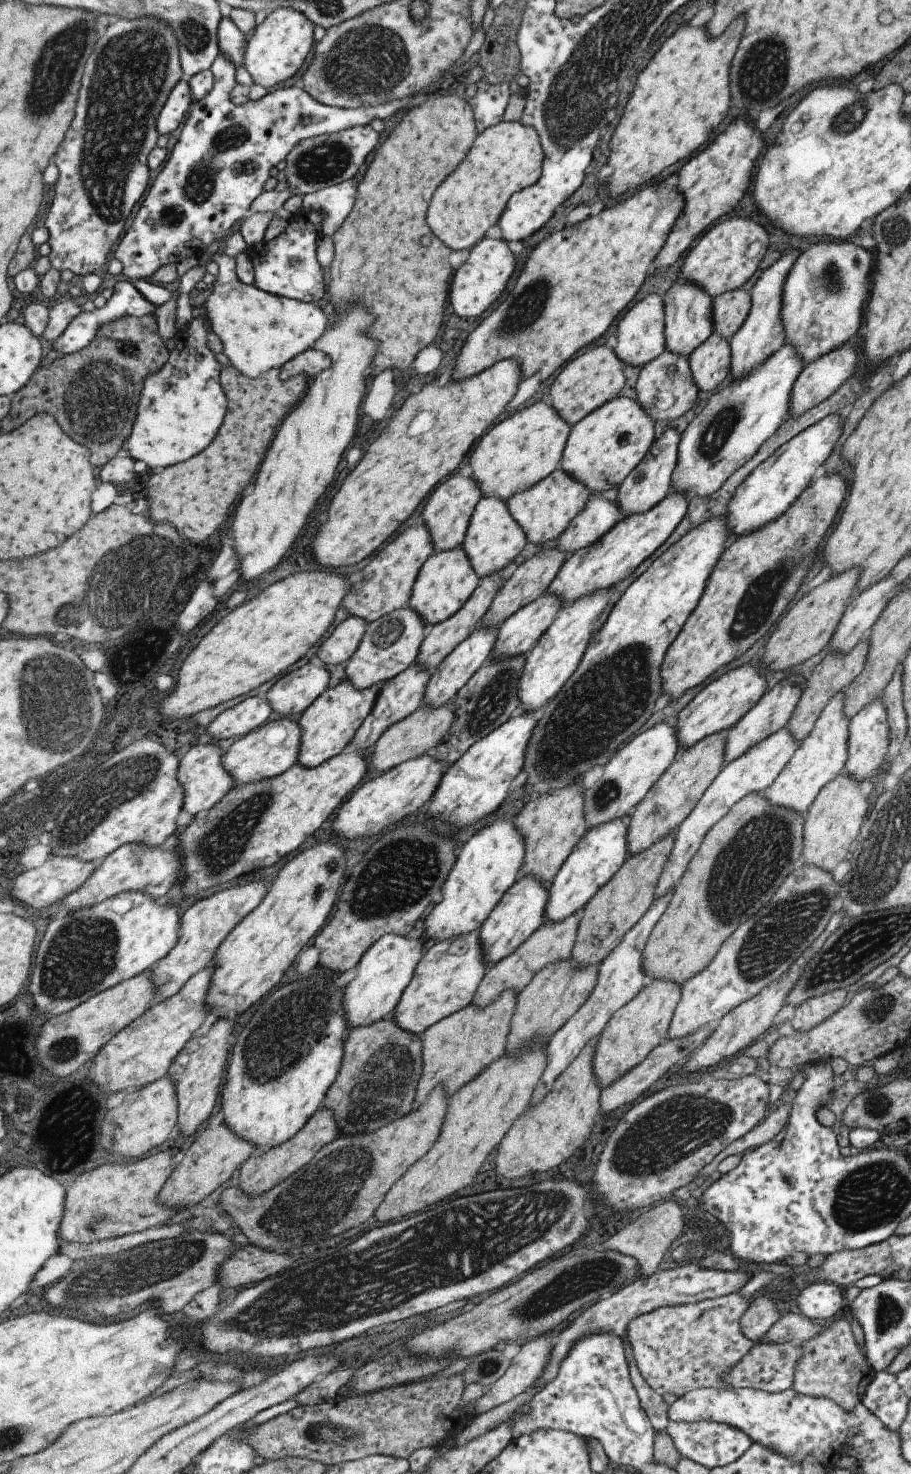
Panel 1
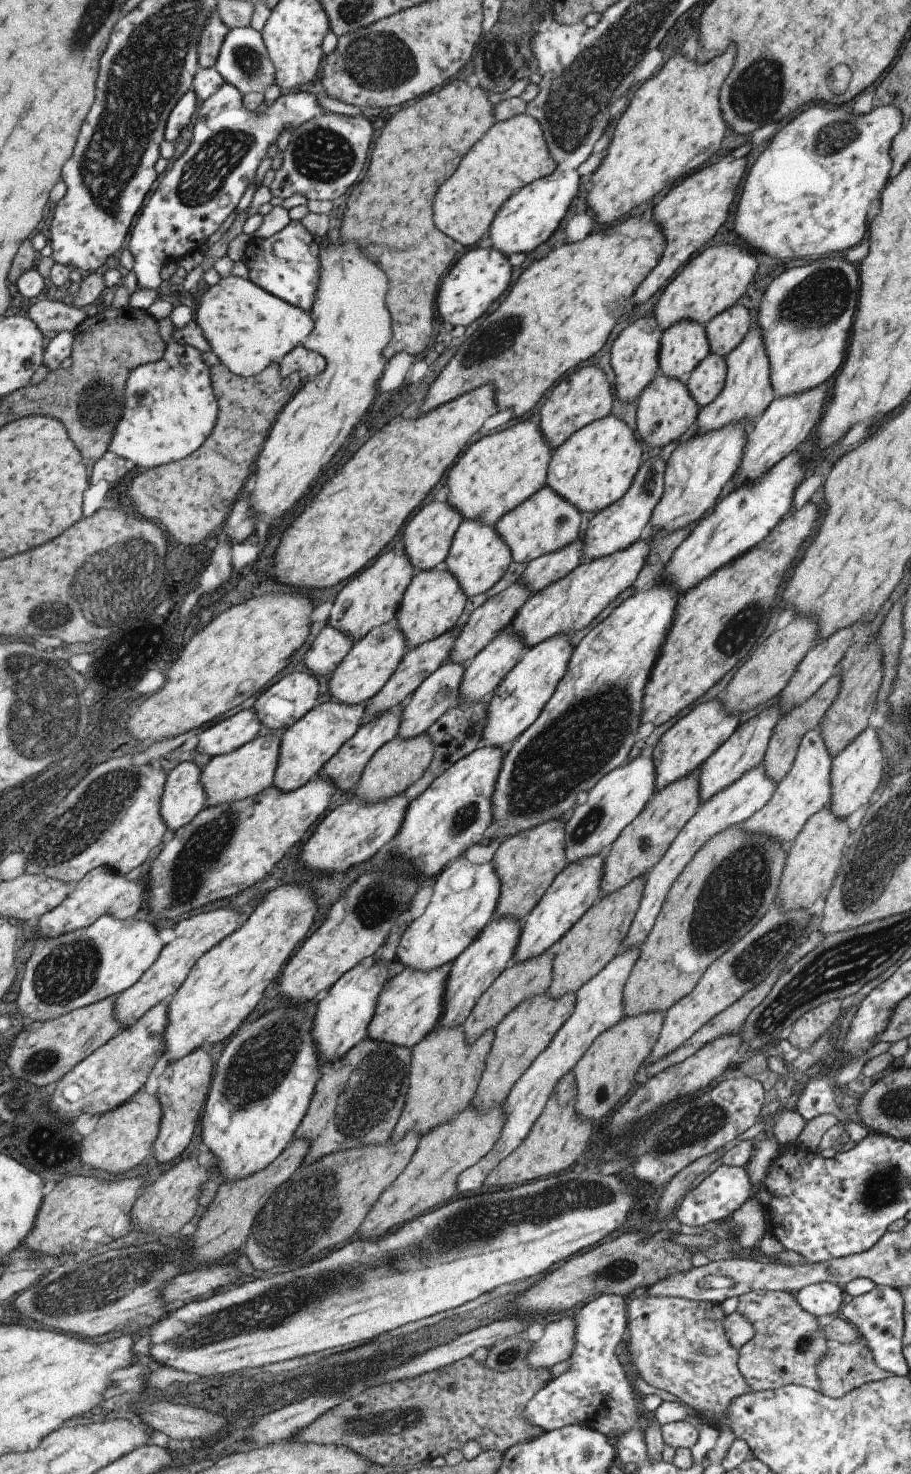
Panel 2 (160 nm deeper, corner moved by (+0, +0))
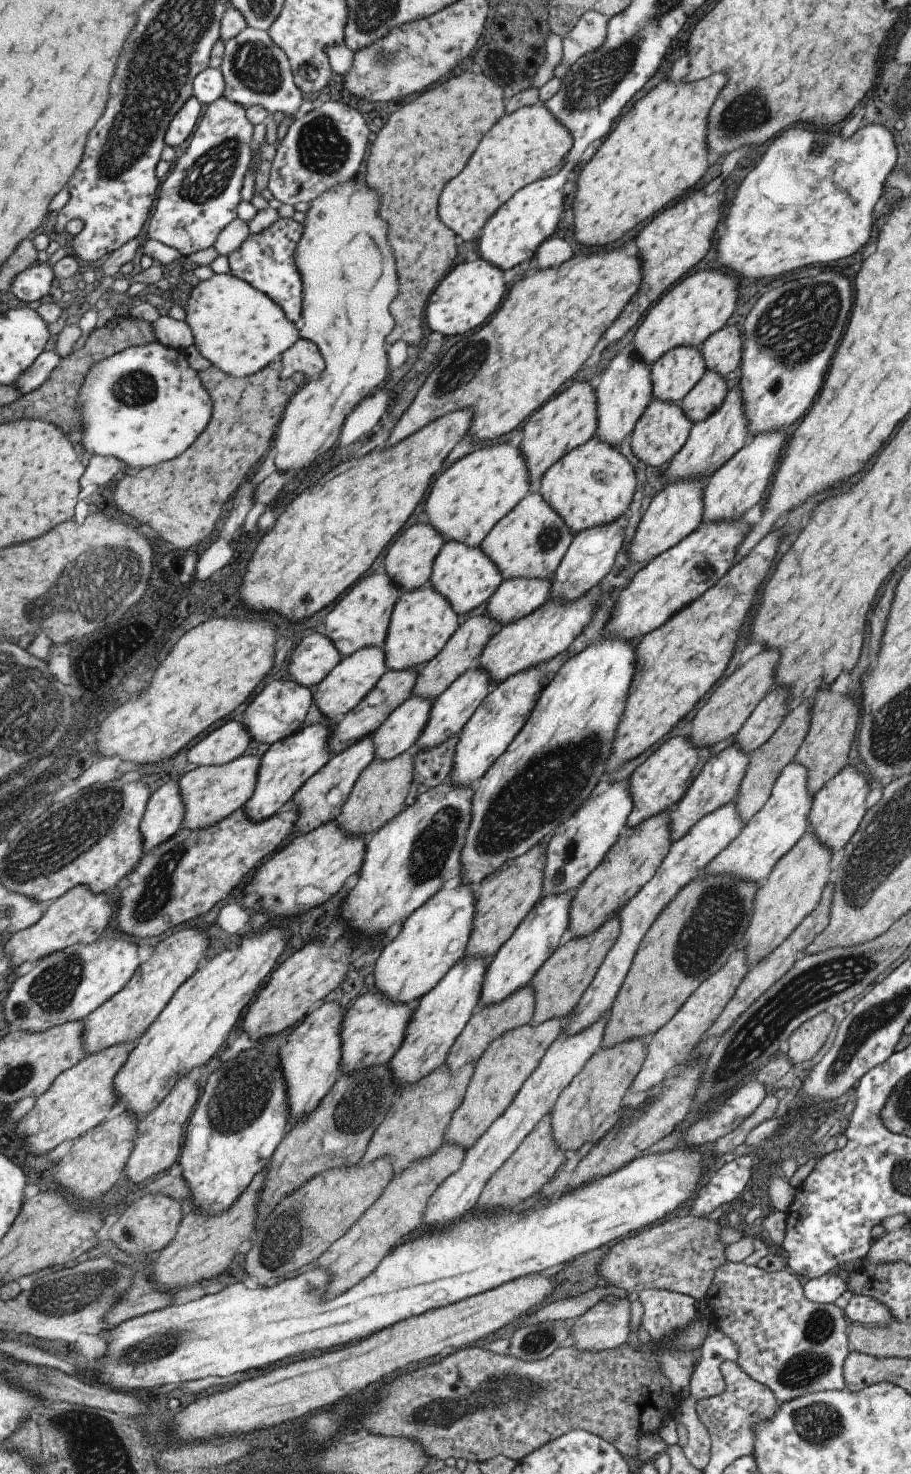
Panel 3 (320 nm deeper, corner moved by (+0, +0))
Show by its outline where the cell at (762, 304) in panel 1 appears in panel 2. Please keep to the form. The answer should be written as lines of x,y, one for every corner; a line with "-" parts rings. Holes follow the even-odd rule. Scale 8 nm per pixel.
756,325
748,330
744,339
724,358
726,361
726,375
721,392
708,404
698,409
695,435
704,435
709,431
718,431
730,423
737,423
742,419
753,419
769,406
778,394
774,393
768,381
769,363
764,351
764,339

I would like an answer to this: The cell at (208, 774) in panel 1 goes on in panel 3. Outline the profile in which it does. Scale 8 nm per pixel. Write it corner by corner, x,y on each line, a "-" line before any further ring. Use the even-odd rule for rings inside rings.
179,780
169,781
153,793
140,826
145,854
179,832
184,824
185,813
187,803
180,793

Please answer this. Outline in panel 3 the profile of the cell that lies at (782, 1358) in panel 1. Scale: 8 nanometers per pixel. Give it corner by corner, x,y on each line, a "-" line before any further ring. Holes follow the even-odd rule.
727,1261
715,1271
713,1280
709,1285
706,1296
704,1297
704,1302
707,1304
707,1306
711,1307
710,1317
708,1318
709,1322
713,1323
713,1326
715,1326
717,1329
720,1328
721,1332
736,1344
738,1356
735,1361
739,1365
739,1368
743,1369
746,1372
746,1375
751,1378
751,1380
760,1382
762,1385
765,1385
767,1388
769,1388
773,1394
773,1397
778,1403
788,1403
790,1399
797,1398
798,1396
807,1393
840,1391
841,1389
846,1388
842,1373
842,1366
845,1357
851,1352
848,1349
848,1340
846,1337
850,1322
843,1315
843,1312
833,1303
819,1304
806,1299
806,1296
802,1291
802,1285
799,1283
798,1276
791,1270
786,1268
783,1271
765,1273
753,1265
745,1265
742,1262
734,1263

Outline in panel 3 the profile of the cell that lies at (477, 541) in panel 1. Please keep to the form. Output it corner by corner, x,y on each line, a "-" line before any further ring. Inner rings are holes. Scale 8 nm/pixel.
447,541
442,544
433,559
428,583
437,591
458,614
467,614
469,610
483,604
501,584
498,568
481,551
480,547
468,547
466,543

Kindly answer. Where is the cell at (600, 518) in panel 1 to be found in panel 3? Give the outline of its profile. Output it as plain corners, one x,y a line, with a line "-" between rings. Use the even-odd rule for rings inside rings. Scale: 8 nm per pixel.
517,577
502,580
497,590
488,598
484,609
484,616
489,617
491,621
497,624
496,629
503,625
522,619
524,616
531,614
545,603
548,597
550,581
547,579
528,579

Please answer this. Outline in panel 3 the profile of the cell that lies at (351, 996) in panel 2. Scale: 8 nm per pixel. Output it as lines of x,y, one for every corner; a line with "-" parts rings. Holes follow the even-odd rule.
337,1003
319,1005
292,1032
284,1046
280,1047
281,1068
288,1082
291,1127
316,1109
329,1089
343,1074
340,1066
341,1050
343,1050
340,1030
343,1029
345,1016
347,1016
347,1010
339,1008

